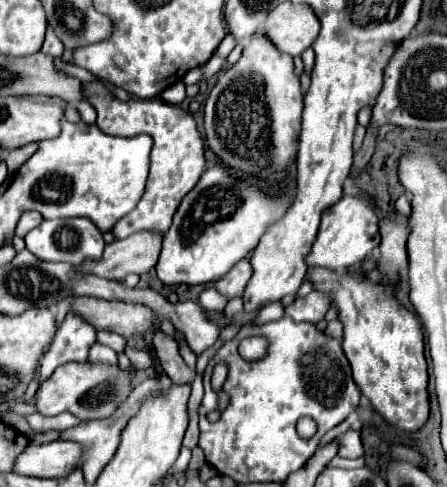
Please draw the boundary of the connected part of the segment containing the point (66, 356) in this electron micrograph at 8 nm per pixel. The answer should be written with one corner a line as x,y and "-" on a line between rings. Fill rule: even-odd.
67,314
59,326
51,348
41,362
41,382
47,380
57,366
67,362
85,362
89,348
95,344
95,328
75,314

